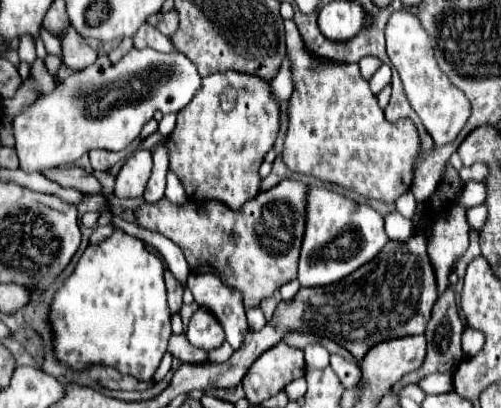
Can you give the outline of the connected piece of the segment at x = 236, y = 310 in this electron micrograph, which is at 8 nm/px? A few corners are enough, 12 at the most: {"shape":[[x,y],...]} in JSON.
{"shape":[[212,273],[188,277],[194,301],[218,319],[232,349],[248,331],[242,295]]}

